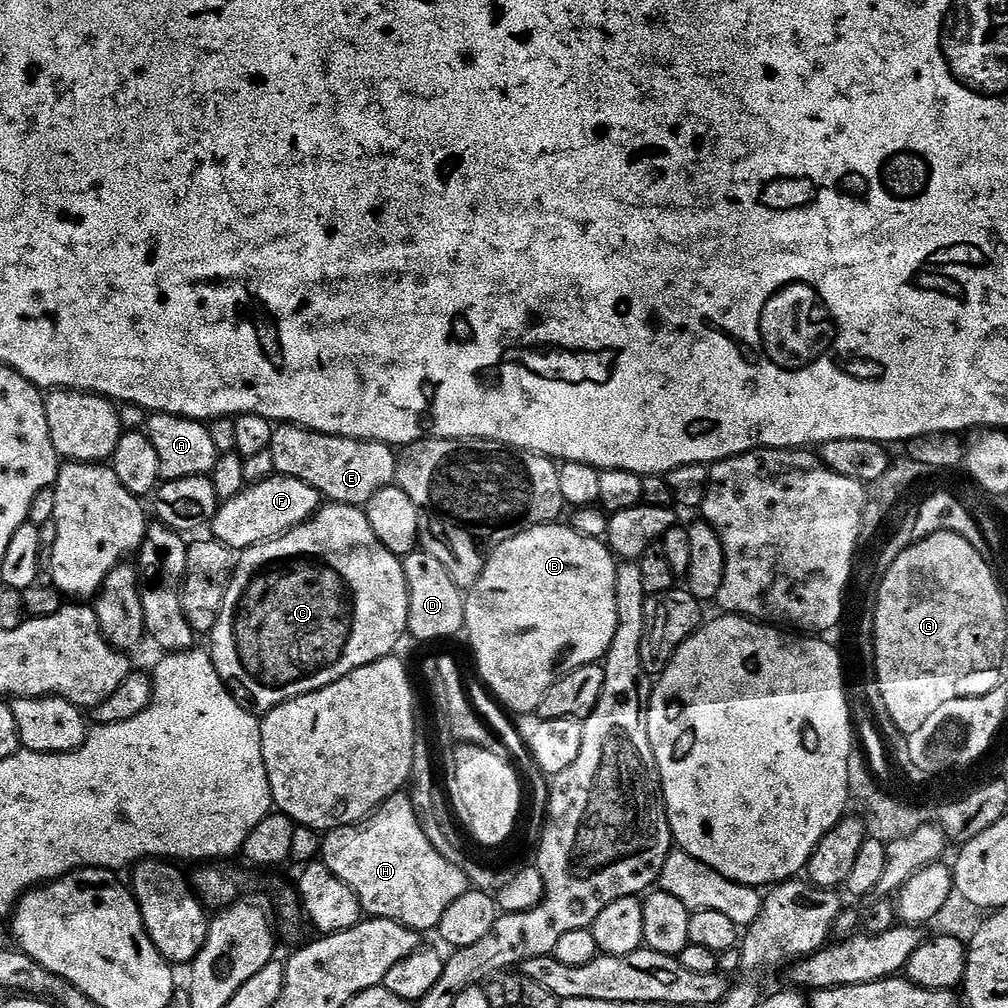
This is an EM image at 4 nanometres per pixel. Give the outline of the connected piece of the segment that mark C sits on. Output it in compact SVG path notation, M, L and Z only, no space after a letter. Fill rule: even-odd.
M325 503L320 511L300 524L284 536L276 540L267 540L265 544L255 544L252 548L245 548L239 553L236 572L226 592L224 606L220 611L220 621L216 623L216 631L211 633L212 648L210 655L216 663L218 674L233 693L244 691L260 710L277 708L287 700L298 698L302 694L310 694L338 682L346 674L356 668L366 666L370 662L380 660L384 656L393 655L397 651L396 643L408 632L408 615L410 614L410 598L408 597L408 579L404 573L401 557L395 556L374 534L368 521L367 511L354 504ZM232 640L236 643L236 652L240 656L232 656Z

